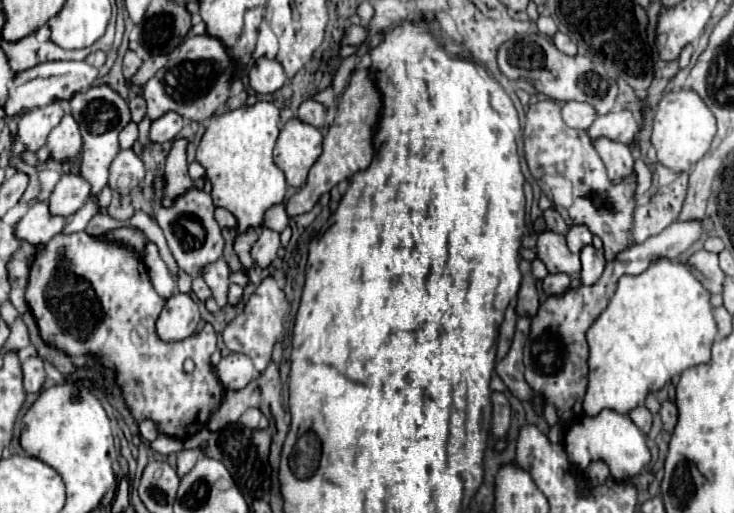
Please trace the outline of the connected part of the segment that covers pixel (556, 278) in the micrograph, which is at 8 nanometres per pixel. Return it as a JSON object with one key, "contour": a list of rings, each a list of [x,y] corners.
{"contour":[[[567,273],[547,275],[547,277],[543,279],[543,291],[545,291],[547,295],[561,295],[561,293],[565,293],[565,291],[569,289],[569,283],[571,283],[571,279],[569,279]]]}

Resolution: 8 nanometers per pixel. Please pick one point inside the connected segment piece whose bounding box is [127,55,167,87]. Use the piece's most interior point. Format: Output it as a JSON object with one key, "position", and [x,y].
{"position":[151,66]}

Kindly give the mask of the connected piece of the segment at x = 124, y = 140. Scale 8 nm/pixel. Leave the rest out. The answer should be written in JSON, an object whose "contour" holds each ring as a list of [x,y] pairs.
{"contour":[[[129,123],[121,133],[119,133],[119,143],[121,143],[121,149],[129,149],[133,147],[133,143],[137,141],[137,123]]]}

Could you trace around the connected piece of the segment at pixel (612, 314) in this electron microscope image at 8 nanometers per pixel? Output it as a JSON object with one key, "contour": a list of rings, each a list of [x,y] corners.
{"contour":[[[659,259],[641,275],[623,275],[605,311],[587,331],[589,383],[583,401],[585,415],[595,417],[601,409],[613,409],[621,415],[627,415],[631,409],[645,405],[647,395],[657,393],[675,375],[681,375],[687,367],[707,363],[711,359],[715,335],[717,325],[713,319],[713,307],[709,303],[709,291],[689,273],[685,263]]]}

